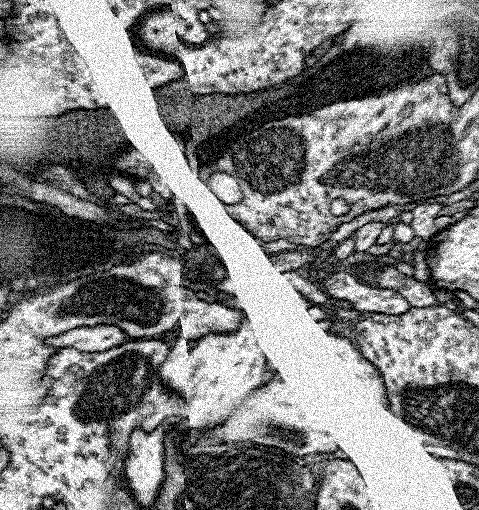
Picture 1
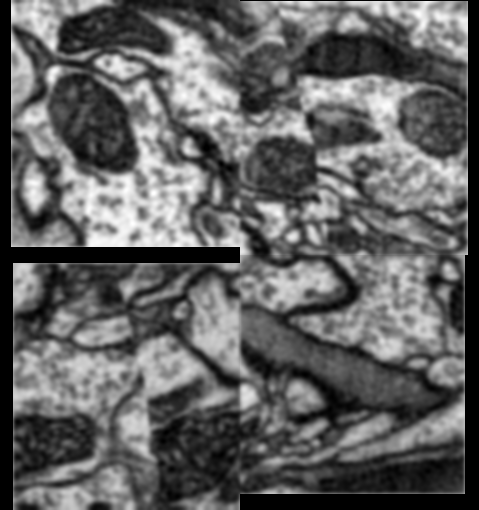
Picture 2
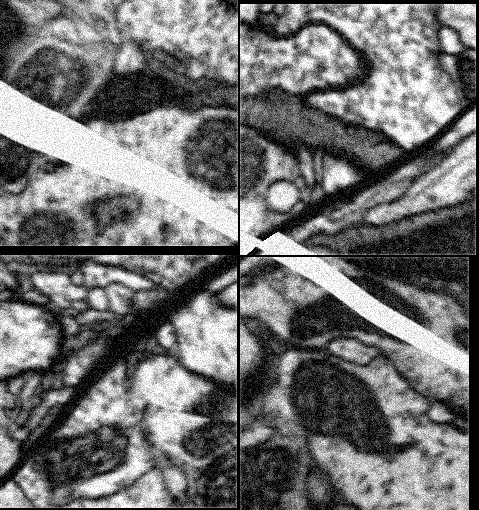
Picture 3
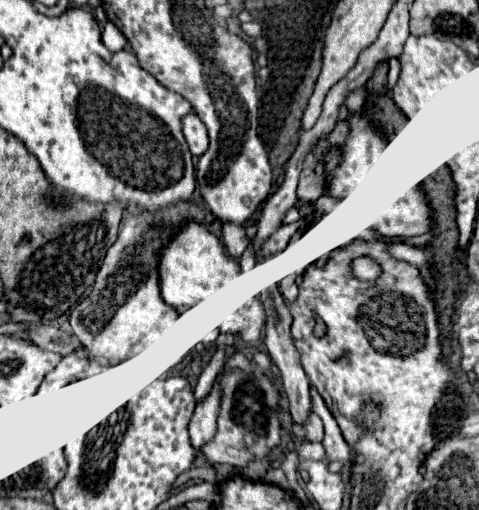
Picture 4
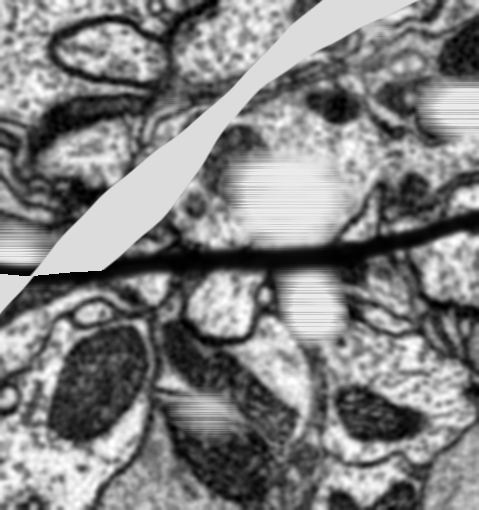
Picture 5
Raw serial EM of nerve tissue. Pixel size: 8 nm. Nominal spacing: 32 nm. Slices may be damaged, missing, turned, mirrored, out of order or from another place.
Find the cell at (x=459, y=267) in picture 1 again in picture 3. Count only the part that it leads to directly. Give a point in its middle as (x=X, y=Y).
(x=5, y=338)

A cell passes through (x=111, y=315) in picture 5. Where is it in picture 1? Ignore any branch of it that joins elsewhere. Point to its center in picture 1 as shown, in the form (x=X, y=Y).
(x=101, y=337)

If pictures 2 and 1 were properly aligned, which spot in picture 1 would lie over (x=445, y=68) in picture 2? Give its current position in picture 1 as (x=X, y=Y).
(x=265, y=101)

